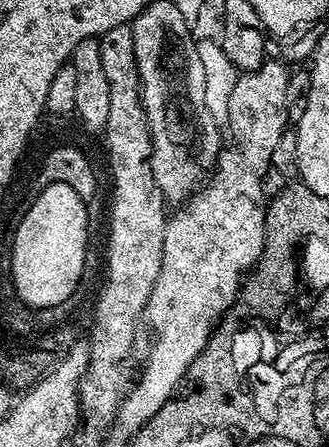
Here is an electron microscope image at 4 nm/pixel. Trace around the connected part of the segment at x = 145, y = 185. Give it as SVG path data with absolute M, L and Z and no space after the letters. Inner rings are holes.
M127 24L117 26L108 32L104 32L102 37L98 39L100 44L100 60L104 60L104 72L108 75L108 92L110 99L108 100L108 124L104 131L106 137L106 146L110 149L110 166L114 169L114 202L112 204L112 212L109 211L109 234L106 245L106 276L108 272L108 280L105 282L102 292L96 302L94 310L94 322L92 324L92 332L90 334L90 342L88 341L88 349L90 351L90 360L86 366L85 376L81 380L81 388L79 390L79 405L83 413L89 412L88 420L96 428L107 429L118 414L118 408L122 399L124 399L137 382L140 373L140 362L134 358L130 358L132 354L132 346L136 336L136 324L139 325L143 305L147 302L148 296L151 294L151 288L154 286L154 274L144 266L157 264L162 260L162 240L163 232L166 229L168 221L168 212L165 212L166 202L161 192L158 191L156 180L152 176L152 168L150 167L150 126L146 123L146 113L142 109L142 92L138 88L138 69L136 68L136 56L134 55L134 28L133 25Z

